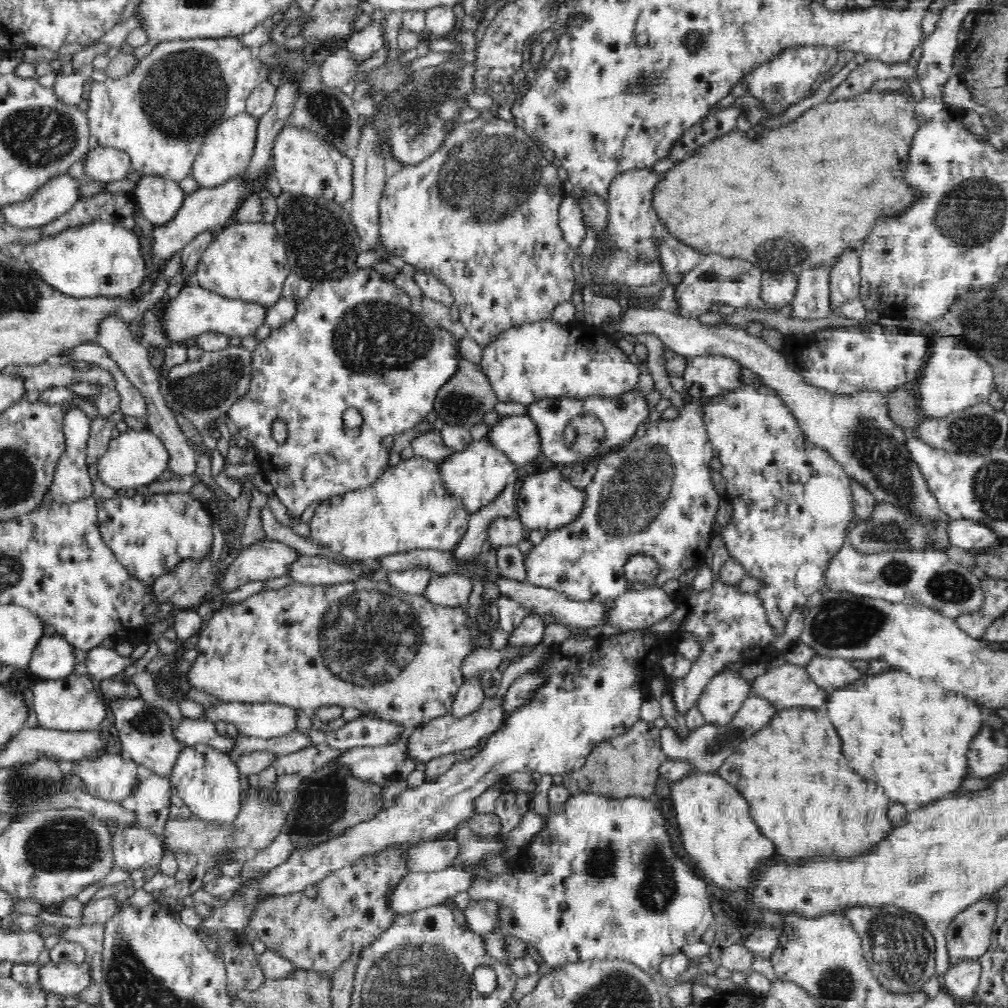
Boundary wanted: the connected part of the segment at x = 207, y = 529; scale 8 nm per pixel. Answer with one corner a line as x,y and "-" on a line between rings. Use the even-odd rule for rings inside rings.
138,492
132,497
118,494
113,498
102,498
97,505
98,528
106,545
128,573
148,585
154,584
157,576
186,558
198,561
210,554
213,517
207,505
192,497
190,492
151,496

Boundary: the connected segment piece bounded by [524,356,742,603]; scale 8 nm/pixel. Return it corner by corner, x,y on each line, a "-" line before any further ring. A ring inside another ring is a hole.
700,356
694,358
692,364
687,364
682,376
685,382
685,404
679,408
678,417
650,423
648,428
642,428
642,432
620,450
596,459
592,482
582,490
583,505
578,516
563,527
546,532
547,537
524,554
528,582
539,587
565,591
575,601
612,603
630,590
661,588
665,582
677,579
690,568
698,568
708,560
710,540
714,533
712,526
716,522
721,496
714,488
710,476
710,460
714,456
699,412
699,400
739,387
742,384
741,371
739,362
716,356
-
636,556
649,556
659,566
658,574
646,584
633,583
626,576
626,563

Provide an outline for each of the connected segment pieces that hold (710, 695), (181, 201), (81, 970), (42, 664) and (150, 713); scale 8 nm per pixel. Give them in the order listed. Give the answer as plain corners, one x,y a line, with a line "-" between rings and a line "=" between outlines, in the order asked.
724,669
704,688
697,708
710,727
730,727
745,699
752,695
752,686
744,681
741,671
=
141,176
135,192
141,213
153,227
166,227
185,206
185,194
179,182
161,176
=
48,962
40,966
40,986
47,993
58,994
58,996
79,996
86,988
90,988
94,975
92,966
88,962
74,963
=
43,636
29,660
29,670
39,680
59,680
74,674
76,647
64,637
=
142,698
121,699
109,704
114,714
115,727
118,730
121,753
137,763
145,773
168,777
173,772
177,759
187,748
187,745
174,735
177,730
175,719
168,716
162,708
149,706

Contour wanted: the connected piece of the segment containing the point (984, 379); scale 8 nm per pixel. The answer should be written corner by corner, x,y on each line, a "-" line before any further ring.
936,336
925,363
917,392
918,413
924,417
941,417
970,405
986,402
995,389
995,373
990,363
976,350
970,350
962,336

